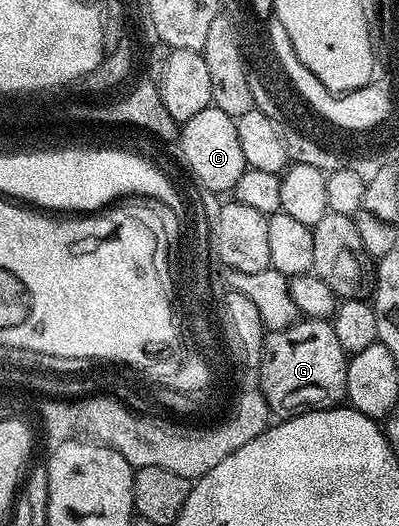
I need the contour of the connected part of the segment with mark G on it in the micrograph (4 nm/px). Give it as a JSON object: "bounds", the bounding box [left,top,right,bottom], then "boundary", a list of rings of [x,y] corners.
{"bounds":[259,318,347,416],"boundary":[[[319,318],[298,320],[286,330],[270,330],[265,335],[265,346],[261,350],[259,389],[269,400],[270,411],[277,416],[296,416],[311,410],[332,410],[346,401],[347,368],[345,349],[339,344],[332,325]]]}

